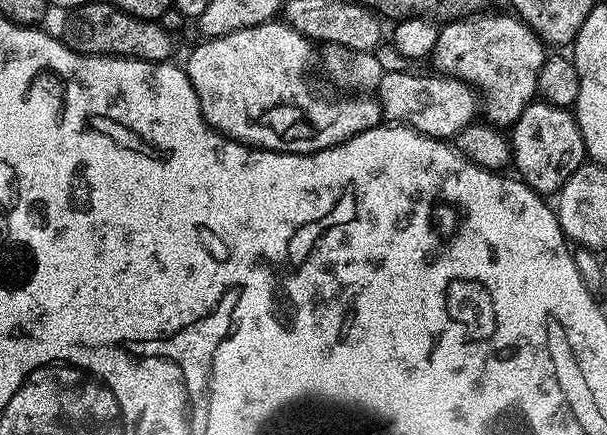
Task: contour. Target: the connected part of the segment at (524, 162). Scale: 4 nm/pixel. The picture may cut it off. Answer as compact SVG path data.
M532 101L521 117L510 128L511 157L518 178L528 187L547 197L573 177L573 173L585 162L583 138L574 114L568 108L555 107L551 103Z

